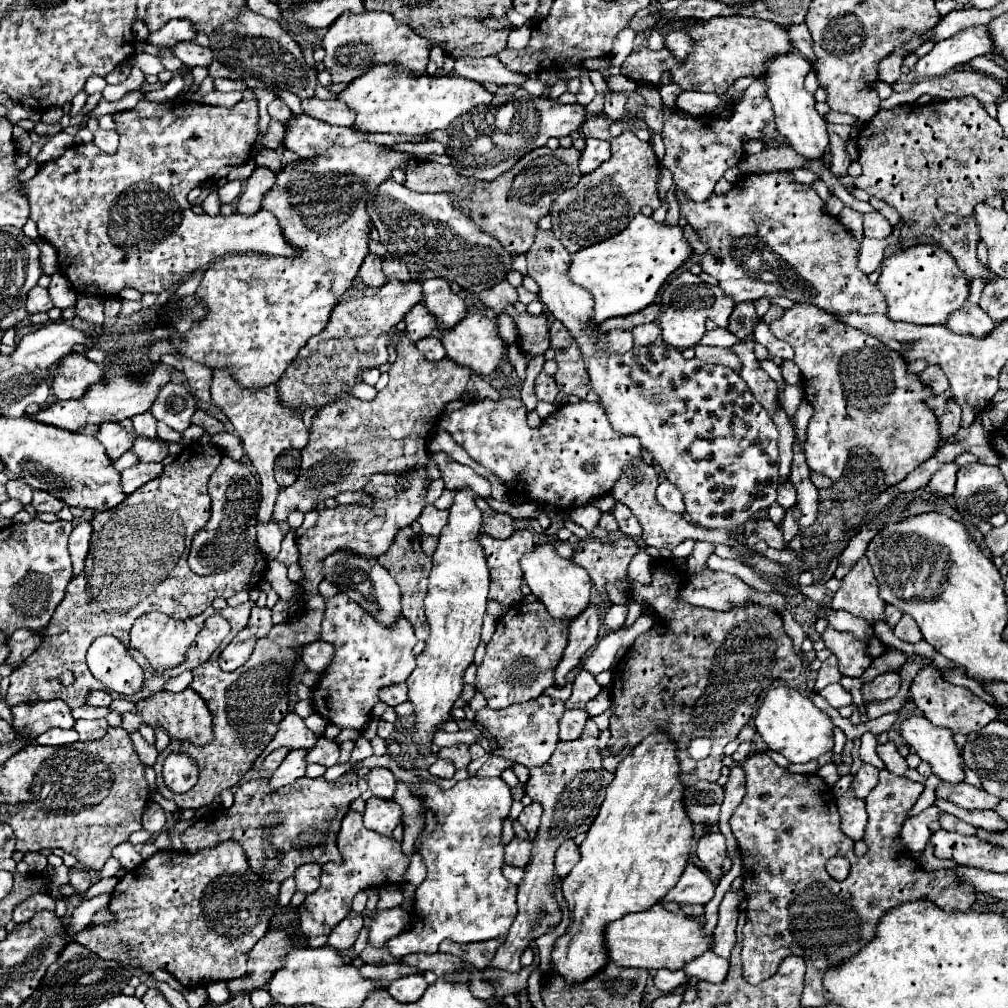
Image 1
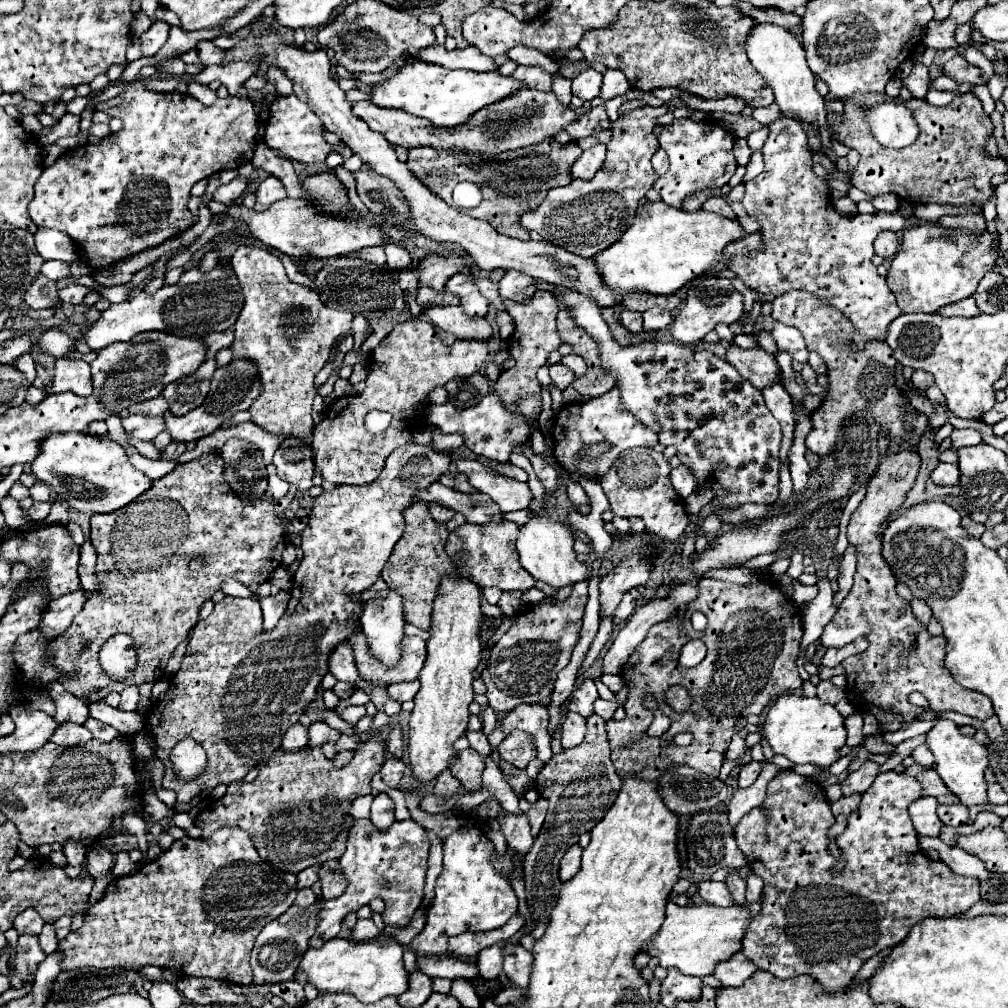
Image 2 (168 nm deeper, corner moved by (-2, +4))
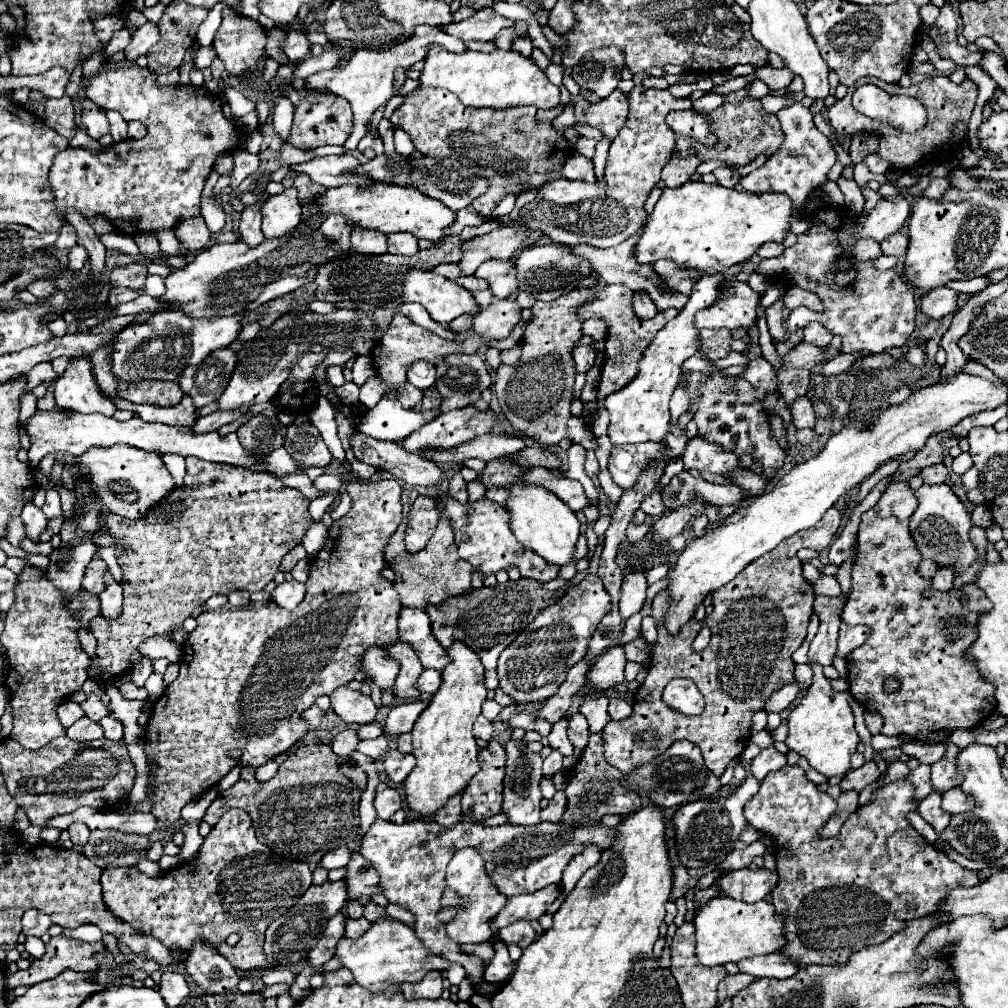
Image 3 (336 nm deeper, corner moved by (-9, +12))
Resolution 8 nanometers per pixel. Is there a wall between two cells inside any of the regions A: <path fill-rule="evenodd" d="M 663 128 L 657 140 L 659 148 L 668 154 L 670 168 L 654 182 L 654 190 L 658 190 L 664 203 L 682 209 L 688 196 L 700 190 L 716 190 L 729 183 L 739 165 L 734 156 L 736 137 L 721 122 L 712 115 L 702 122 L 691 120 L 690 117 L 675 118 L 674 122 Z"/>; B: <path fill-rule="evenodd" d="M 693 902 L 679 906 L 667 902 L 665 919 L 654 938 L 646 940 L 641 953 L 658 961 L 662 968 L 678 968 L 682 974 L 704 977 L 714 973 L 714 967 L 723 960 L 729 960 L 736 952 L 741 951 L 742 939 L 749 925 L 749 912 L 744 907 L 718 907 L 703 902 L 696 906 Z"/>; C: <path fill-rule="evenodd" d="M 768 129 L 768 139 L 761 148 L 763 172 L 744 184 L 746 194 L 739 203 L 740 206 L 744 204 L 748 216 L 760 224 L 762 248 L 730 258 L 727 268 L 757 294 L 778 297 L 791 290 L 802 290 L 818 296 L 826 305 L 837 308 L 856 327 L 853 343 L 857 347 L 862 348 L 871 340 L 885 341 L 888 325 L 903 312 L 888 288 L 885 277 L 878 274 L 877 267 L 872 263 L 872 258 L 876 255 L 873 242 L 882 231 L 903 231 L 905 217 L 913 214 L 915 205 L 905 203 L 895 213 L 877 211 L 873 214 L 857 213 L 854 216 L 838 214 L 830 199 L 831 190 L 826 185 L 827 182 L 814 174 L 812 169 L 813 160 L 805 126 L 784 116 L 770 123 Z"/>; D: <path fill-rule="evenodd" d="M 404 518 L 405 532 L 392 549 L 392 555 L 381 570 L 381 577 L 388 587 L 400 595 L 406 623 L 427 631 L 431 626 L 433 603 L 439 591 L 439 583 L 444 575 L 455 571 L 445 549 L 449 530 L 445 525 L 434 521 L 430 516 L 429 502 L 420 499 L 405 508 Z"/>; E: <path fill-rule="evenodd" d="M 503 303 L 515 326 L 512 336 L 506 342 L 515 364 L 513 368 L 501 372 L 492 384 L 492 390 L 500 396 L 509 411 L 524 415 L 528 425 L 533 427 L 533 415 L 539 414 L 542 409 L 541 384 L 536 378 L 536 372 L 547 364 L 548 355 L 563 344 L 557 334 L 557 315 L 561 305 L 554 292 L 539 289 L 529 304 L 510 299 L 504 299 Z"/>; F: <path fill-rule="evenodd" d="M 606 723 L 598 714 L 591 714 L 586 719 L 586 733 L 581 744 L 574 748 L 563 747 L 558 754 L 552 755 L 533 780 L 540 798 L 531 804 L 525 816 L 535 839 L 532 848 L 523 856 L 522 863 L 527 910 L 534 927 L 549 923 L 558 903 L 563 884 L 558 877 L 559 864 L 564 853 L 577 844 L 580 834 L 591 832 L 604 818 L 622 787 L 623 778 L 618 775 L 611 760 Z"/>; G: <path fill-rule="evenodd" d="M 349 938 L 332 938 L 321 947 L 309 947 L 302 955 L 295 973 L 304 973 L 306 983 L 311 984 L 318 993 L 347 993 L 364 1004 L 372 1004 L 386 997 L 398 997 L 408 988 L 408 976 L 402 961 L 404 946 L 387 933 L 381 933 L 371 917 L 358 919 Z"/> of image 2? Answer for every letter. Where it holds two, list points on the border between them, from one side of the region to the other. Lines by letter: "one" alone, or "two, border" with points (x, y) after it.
A: one
B: one
C: one
D: one
E: one
F: two, border (540, 797), (543, 797), (548, 802), (548, 805), (539, 832), (534, 836)
G: two, border (380, 932), (374, 939), (367, 941), (350, 939)

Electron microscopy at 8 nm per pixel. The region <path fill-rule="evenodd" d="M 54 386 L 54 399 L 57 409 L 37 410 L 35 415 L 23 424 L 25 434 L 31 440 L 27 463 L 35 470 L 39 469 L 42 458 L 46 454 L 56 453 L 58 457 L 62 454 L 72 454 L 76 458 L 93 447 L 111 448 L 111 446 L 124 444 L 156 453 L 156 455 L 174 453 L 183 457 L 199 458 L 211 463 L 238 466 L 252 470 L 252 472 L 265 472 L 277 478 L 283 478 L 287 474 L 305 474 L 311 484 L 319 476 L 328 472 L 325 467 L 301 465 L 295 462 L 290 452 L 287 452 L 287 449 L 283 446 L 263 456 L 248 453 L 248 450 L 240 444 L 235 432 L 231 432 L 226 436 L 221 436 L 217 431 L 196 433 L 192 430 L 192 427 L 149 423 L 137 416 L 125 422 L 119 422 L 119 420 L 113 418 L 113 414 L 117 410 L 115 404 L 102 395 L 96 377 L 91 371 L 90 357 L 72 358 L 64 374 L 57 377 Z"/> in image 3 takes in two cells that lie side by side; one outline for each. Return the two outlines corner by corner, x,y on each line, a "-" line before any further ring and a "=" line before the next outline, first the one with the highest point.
74,357
54,383
57,409
75,413
101,413
113,417
115,404
102,395
90,368
90,357
=
54,409
49,411
37,410
23,424
25,434
31,440
28,450
29,466
37,470
41,466
42,458
46,454
56,453
59,457
62,454
72,454
72,456
82,456
87,449
93,447
111,448
118,444
140,448
156,455
166,455
174,453
183,457
195,457
211,463
229,464
252,470
252,472
265,472
277,478
283,478
287,474
305,474
311,484
322,474
328,472
325,467
315,467
301,465
293,460
290,452
281,446
279,449
272,450
266,455
258,456
248,453
248,450
240,444
237,433
231,432
226,436
221,436
217,431
207,433
196,433
192,427
187,426
166,426
166,424
145,422
139,417
134,416
130,420
120,421
113,417
102,415
101,413
75,413

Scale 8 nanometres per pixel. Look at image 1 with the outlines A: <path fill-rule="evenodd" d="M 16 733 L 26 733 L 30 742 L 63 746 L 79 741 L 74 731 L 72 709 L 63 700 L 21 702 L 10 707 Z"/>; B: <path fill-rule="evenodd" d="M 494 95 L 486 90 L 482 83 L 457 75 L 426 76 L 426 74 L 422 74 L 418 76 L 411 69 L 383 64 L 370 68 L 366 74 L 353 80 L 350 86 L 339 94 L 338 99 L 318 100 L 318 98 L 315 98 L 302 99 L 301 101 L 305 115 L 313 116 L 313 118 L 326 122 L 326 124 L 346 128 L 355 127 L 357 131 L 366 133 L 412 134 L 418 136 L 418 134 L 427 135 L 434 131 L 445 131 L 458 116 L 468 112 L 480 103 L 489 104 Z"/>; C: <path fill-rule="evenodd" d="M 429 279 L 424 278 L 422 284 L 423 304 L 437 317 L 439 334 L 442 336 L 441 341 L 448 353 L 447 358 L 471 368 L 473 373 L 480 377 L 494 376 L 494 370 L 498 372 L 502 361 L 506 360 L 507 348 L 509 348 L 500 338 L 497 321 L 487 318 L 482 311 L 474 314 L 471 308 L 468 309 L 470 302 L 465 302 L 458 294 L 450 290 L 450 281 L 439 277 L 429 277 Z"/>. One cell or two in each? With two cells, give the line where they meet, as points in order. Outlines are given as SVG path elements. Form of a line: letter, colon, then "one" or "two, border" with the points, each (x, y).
A: two, border (73, 727), (50, 727), (31, 741)
B: two, border (338, 99), (345, 102), (355, 112), (355, 126)
C: two, border (470, 310), (463, 319), (452, 327), (440, 330)

